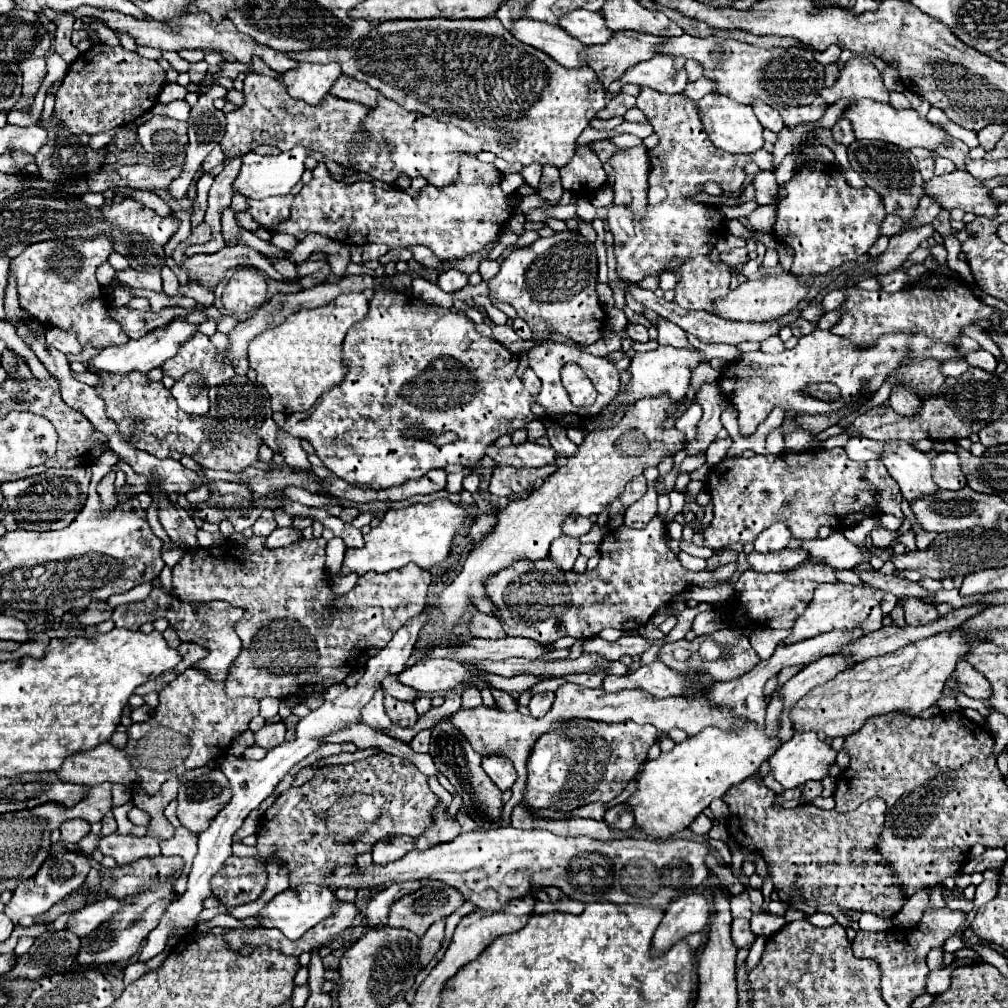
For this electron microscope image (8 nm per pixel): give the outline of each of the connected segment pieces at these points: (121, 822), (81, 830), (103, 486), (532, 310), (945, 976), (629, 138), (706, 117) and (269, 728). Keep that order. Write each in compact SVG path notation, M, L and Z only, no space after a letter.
M127 802L123 806L117 806L117 832L119 834L129 834L131 832L131 824L129 824L129 818L127 818L127 812L133 808L133 802Z
M81 818L63 822L61 824L61 838L57 843L52 844L51 852L64 852L67 843L78 843L83 836L89 834L89 830L91 830L89 822L81 820Z
M109 472L109 474L97 484L97 494L99 494L99 500L101 500L101 504L105 506L105 510L117 508L117 504L113 504L113 502L115 502L115 488L113 488L113 484L115 484L115 472Z
M575 230L555 232L551 238L537 238L531 246L513 250L499 274L489 280L489 296L511 304L519 318L533 330L535 342L545 342L551 334L571 338L581 346L595 344L603 336L605 312L597 292L595 246Z
M951 966L930 971L926 980L926 993L937 996L945 992L951 983L951 973Z
M619 134L619 136L611 138L611 142L615 142L621 148L633 148L633 146L641 146L643 144L643 140L633 136L633 134Z
M705 94L699 102L699 118L703 122L703 128L709 136L709 140L731 154L751 154L763 148L763 126L759 124L757 116L753 114L751 106L739 104L727 96L717 96L717 94Z
M279 720L275 724L265 724L259 732L255 732L255 744L263 748L275 748L285 740L285 722Z

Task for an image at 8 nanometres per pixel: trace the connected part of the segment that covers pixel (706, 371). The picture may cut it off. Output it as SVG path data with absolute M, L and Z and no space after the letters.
M699 364L699 368L695 368L695 372L691 374L691 384L695 390L699 390L701 384L711 380L719 380L719 372L713 370L709 364Z

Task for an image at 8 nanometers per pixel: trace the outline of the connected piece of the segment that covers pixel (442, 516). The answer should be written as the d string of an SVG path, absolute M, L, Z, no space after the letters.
M447 498L433 500L429 504L411 504L407 508L387 510L379 526L371 528L371 532L365 534L363 548L347 548L341 576L351 572L359 576L367 572L391 572L407 566L409 562L417 564L423 570L429 570L451 554L451 542L455 534L463 528L465 518L467 512Z

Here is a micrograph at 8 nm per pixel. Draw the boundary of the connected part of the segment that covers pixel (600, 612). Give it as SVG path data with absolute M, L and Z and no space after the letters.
M655 516L643 530L631 530L631 528L627 528L627 526L621 526L621 528L611 530L611 532L617 532L617 534L607 536L607 538L601 542L601 546L599 546L599 550L601 550L601 562L599 562L599 566L597 566L595 570L585 570L583 574L577 574L575 570L563 572L563 568L559 568L551 558L547 558L547 560L537 560L535 564L531 564L529 560L521 560L519 564L513 564L511 568L503 568L503 572L499 572L499 576L493 576L491 580L487 580L487 596L489 596L489 600L497 606L495 618L501 620L501 624L503 624L507 636L523 636L523 638L531 638L531 640L539 640L539 642L555 642L555 640L561 638L561 636L593 638L593 636L597 636L603 628L617 628L617 630L625 630L625 632L637 630L639 626L647 624L649 618L651 618L661 606L667 606L669 602L673 602L687 586L707 586L707 588L711 588L713 584L723 582L723 580L727 580L729 576L733 576L733 572L735 572L735 568L737 568L735 564L727 564L727 566L721 566L721 568L715 570L715 572L707 572L707 570L703 570L703 572L691 572L691 570L685 570L685 568L681 566L679 558L669 550L669 546L667 546L667 536L665 536L665 524L663 524L657 516Z

